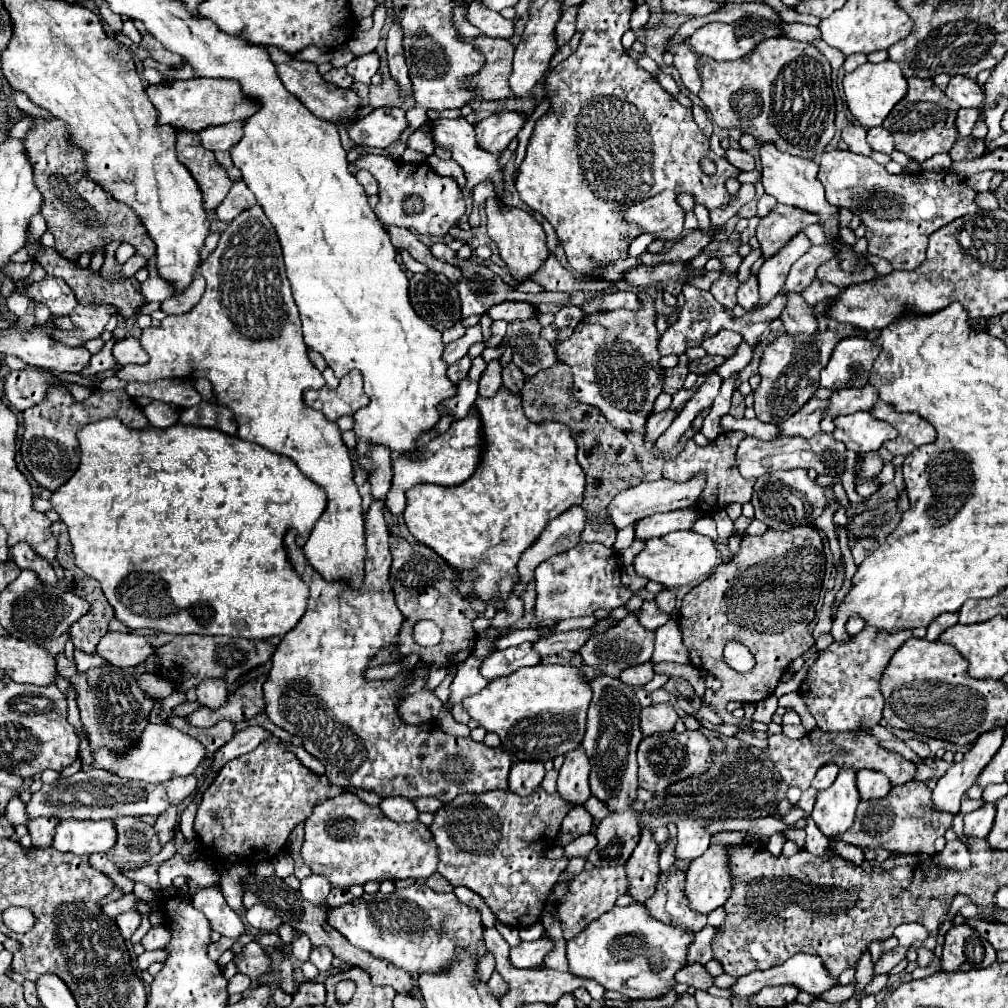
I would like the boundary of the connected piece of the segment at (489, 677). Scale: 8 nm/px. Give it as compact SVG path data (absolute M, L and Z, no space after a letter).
M524 642L522 645L511 646L504 651L496 651L490 657L484 659L480 673L486 681L494 681L498 677L506 677L520 667L532 667L534 663L541 661L540 655L533 649L530 642Z

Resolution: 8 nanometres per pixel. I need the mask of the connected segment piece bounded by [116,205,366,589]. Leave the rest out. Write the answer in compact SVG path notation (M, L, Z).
M252 205L234 217L228 229L220 235L216 251L200 265L200 273L206 279L206 291L200 303L182 315L168 315L160 327L144 329L140 335L142 347L150 355L146 365L120 367L116 377L124 381L156 381L166 377L198 379L206 377L216 393L220 405L234 411L234 417L244 425L238 429L238 437L258 443L274 453L290 457L300 471L324 487L328 495L328 507L314 525L304 555L308 563L326 581L344 581L352 589L358 589L364 579L364 517L362 497L354 483L354 465L348 455L348 447L342 441L342 433L334 421L328 421L320 411L310 409L302 401L306 389L320 389L326 385L322 373L310 363L308 347L302 341L302 327L298 307L290 293L290 283L284 273L284 259L276 231L260 205Z

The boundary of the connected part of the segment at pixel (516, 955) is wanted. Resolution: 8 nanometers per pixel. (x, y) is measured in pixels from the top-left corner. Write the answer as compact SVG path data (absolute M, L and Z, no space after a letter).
M540 937L538 941L520 943L518 947L510 949L510 963L514 963L514 967L518 969L538 967L550 949L552 949L550 937Z

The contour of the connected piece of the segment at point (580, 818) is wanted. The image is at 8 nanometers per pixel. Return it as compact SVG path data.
M572 807L568 811L568 815L564 817L562 821L562 827L560 827L560 835L556 839L556 843L560 847L568 845L570 841L574 841L576 837L580 835L586 835L592 831L592 815L584 809L584 807Z

